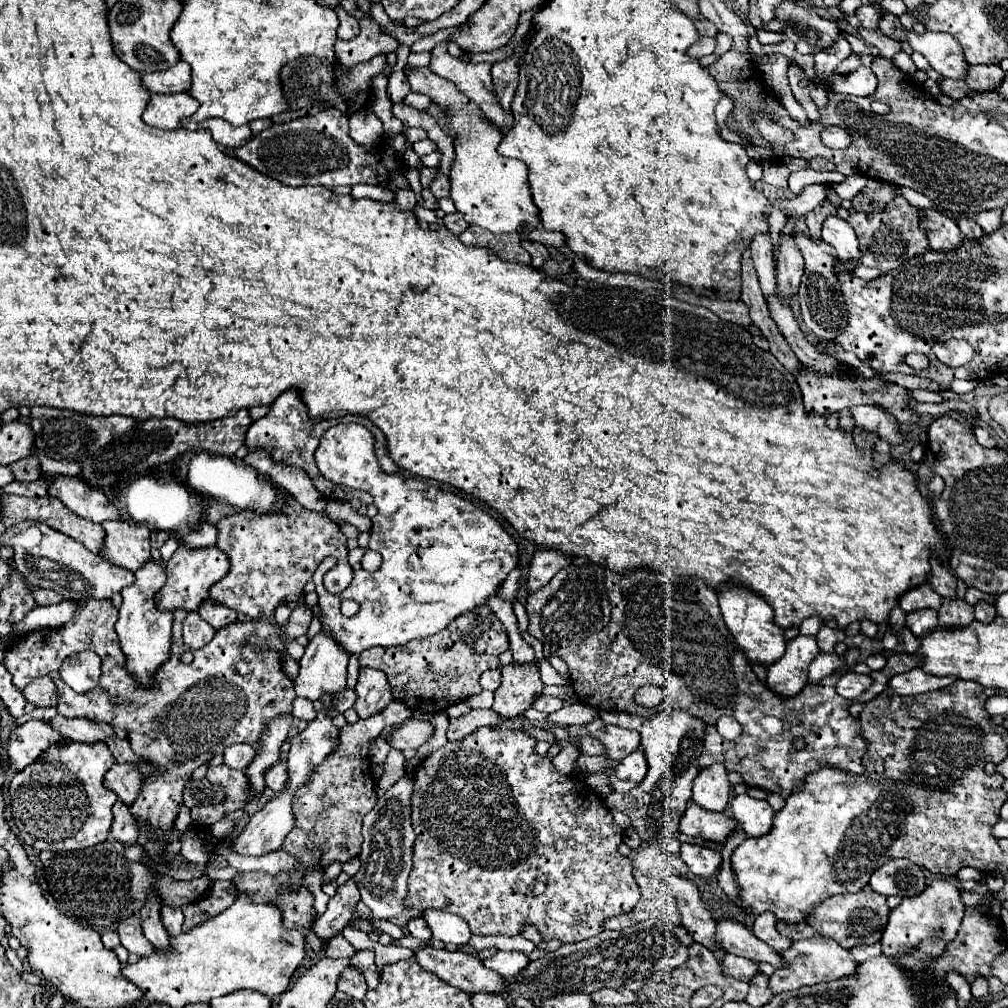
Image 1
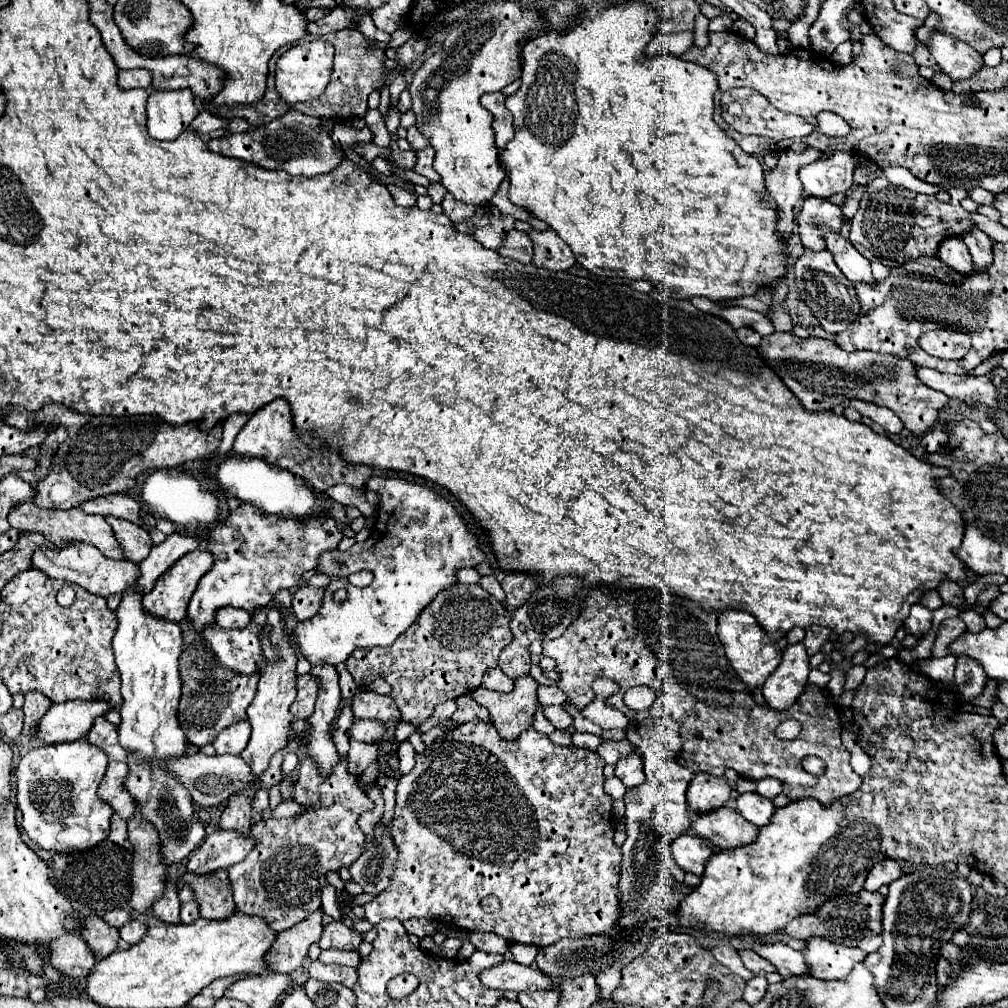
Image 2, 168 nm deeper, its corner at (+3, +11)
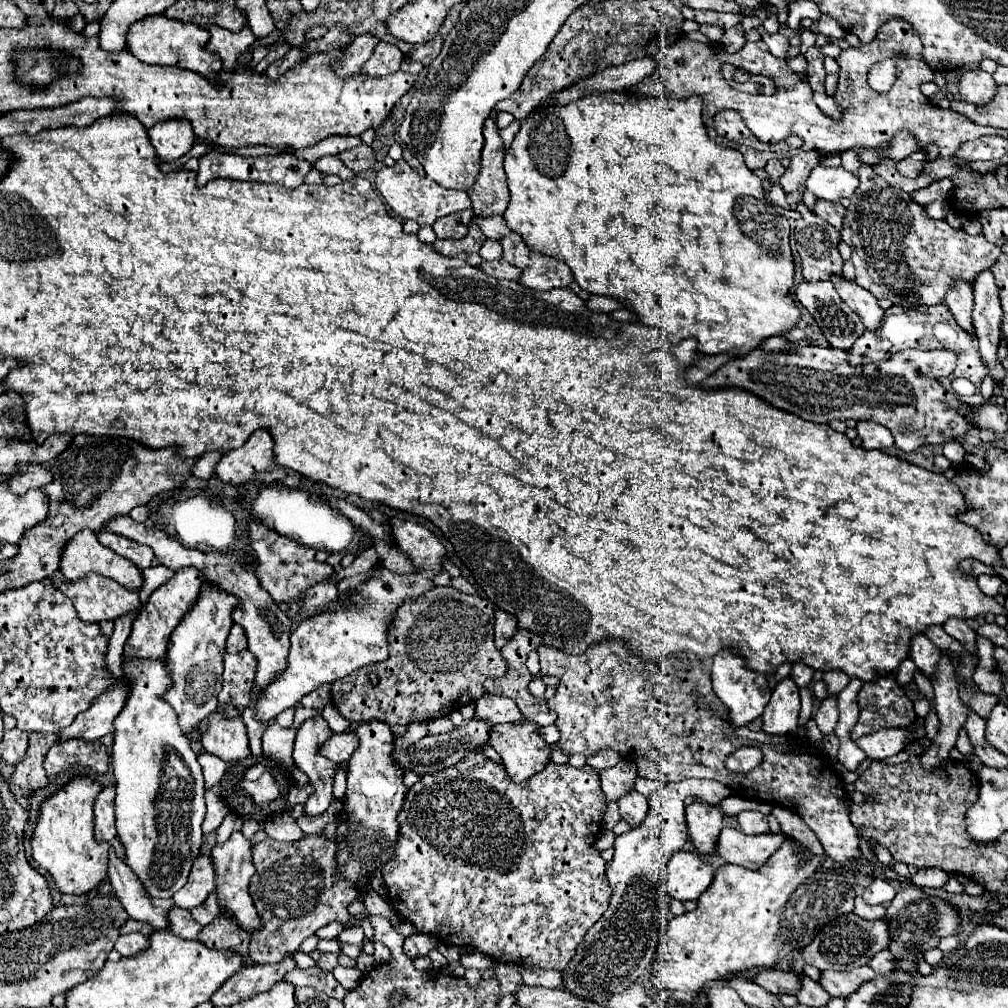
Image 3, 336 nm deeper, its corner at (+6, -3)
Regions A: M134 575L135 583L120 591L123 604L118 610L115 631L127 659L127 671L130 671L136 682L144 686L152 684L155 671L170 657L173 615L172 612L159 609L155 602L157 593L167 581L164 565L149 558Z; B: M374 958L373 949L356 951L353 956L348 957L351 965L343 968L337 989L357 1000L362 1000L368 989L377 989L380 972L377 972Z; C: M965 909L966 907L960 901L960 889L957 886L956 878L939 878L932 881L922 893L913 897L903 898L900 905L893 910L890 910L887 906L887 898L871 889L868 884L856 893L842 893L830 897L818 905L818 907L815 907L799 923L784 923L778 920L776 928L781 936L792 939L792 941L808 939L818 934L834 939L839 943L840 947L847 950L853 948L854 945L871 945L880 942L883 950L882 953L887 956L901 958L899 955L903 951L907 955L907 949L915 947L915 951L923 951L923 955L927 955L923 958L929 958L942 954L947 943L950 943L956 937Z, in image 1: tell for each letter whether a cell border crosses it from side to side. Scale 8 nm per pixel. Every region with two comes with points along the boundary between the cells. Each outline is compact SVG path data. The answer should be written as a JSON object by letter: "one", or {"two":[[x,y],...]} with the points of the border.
{"A":"one","B":{"two":[[351,964],[361,971],[368,988]]},"C":{"two":[[890,910],[886,925],[879,939],[880,941]]}}

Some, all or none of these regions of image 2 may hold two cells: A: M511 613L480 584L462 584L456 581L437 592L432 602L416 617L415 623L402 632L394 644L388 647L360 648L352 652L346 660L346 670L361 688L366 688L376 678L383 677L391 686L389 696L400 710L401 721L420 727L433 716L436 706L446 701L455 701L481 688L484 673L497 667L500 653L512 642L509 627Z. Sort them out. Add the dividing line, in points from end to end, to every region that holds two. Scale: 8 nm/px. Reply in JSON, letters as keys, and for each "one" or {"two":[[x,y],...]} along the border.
{"A":"one"}

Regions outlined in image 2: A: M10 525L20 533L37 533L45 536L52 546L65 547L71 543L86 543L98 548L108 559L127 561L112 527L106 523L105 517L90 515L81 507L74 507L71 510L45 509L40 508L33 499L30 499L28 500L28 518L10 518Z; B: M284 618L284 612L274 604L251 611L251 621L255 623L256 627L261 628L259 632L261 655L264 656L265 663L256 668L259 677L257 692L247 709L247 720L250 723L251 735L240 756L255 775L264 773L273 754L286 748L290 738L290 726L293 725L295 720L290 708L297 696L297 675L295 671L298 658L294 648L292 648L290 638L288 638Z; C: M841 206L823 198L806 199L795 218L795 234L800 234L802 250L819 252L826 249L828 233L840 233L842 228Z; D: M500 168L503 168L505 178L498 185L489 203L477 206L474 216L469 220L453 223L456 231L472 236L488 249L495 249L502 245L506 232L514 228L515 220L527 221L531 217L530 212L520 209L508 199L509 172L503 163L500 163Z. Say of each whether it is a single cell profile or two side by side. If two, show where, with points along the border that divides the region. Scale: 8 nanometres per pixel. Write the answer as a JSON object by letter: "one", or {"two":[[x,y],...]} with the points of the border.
{"A":"one","B":"one","C":"one","D":{"two":[[488,203],[491,203],[501,213],[511,215],[515,219]]}}

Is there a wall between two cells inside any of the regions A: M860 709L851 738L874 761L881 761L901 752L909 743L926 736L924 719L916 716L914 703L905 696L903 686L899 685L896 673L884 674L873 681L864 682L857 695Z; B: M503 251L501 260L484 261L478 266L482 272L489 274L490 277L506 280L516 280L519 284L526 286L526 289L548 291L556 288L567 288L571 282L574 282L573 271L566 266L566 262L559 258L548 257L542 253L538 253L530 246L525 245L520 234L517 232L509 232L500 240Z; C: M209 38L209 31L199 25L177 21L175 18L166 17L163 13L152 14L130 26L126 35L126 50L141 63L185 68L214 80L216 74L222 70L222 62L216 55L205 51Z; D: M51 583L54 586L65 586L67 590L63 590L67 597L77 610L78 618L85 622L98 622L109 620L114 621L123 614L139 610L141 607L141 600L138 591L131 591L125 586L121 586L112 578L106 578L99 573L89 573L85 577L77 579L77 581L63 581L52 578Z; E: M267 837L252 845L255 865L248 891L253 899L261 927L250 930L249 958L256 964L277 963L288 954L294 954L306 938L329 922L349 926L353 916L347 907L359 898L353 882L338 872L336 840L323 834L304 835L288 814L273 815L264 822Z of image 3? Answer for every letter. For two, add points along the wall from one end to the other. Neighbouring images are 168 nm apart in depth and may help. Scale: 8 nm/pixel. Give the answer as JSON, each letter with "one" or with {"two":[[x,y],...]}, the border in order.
{"A":{"two":[[918,717],[906,730],[903,728],[882,728],[854,740]]},"B":{"two":[[503,257],[520,270],[519,280]]},"C":"one","D":"one","E":{"two":[[303,834],[296,840],[278,840],[267,837]]}}

